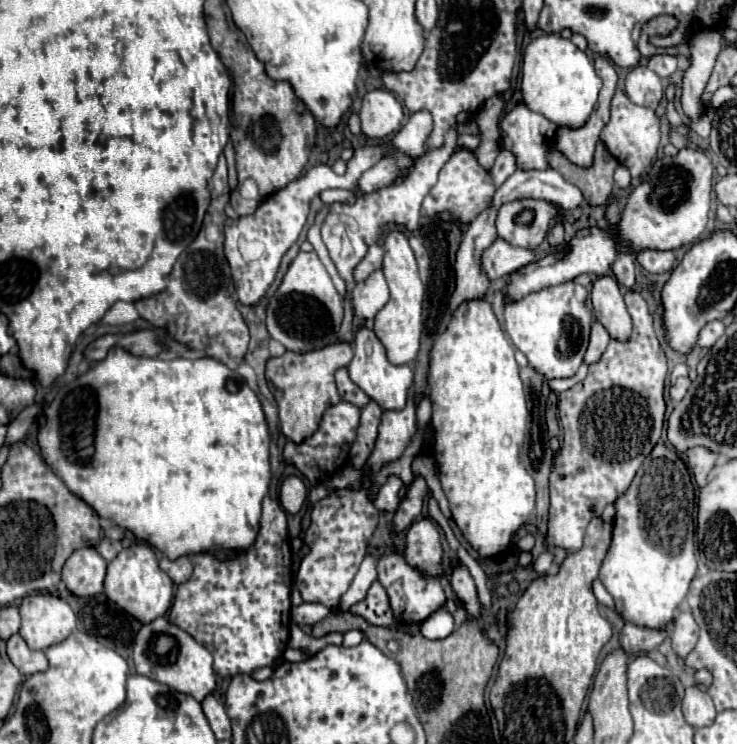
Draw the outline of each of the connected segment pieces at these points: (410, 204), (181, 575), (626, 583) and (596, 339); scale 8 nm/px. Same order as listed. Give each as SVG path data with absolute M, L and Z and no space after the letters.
M456 129L448 131L444 147L438 147L436 151L426 151L426 155L416 163L414 171L408 175L408 179L404 183L386 187L384 191L376 191L372 195L366 195L364 199L358 199L354 205L342 205L342 203L332 205L332 209L328 211L328 215L322 223L322 241L328 247L328 253L334 261L340 277L346 283L352 283L352 269L366 255L366 249L380 239L380 227L384 223L394 223L394 225L406 227L410 231L414 231L418 227L422 201L428 195L428 191L436 185L440 169L452 157L456 137L458 137Z
M162 557L160 559L160 569L166 571L176 585L188 581L190 575L192 575L192 563L190 563L188 557L180 557L176 561L170 561L168 557Z
M658 443L646 457L644 465L638 469L628 491L616 499L616 519L612 545L604 557L600 581L608 593L618 603L618 613L626 623L636 623L644 627L664 627L676 615L682 605L690 581L696 575L696 545L694 545L694 485L688 467L666 443Z
M594 321L592 323L592 333L590 333L590 345L588 345L588 351L584 355L584 361L588 365L596 363L596 359L600 359L600 355L604 353L608 341L610 341L610 333L606 331L606 327L600 321Z

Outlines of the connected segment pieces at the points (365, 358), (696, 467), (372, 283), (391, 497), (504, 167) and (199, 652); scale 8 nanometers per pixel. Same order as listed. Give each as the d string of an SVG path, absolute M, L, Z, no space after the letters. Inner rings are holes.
M360 327L354 335L354 357L348 365L348 373L350 379L370 397L376 399L376 403L380 403L380 407L384 409L404 409L406 401L408 401L408 393L410 387L414 383L414 373L408 365L394 365L388 361L384 345L380 343L380 339L376 337L376 333L368 327Z
M692 447L692 449L686 451L686 455L688 455L688 465L694 473L694 479L696 479L698 487L704 487L706 477L708 477L710 469L714 467L714 463L720 455L712 449L708 449L708 447Z
M376 269L366 281L356 283L352 289L354 313L362 319L374 319L374 315L388 303L388 299L388 285L380 269Z
M390 477L378 491L378 497L374 501L374 507L384 513L384 511L390 511L394 513L398 509L398 503L400 503L400 497L398 497L398 491L402 487L402 481L398 477Z
M500 151L500 155L494 161L494 167L490 169L492 183L496 187L500 187L514 171L516 171L516 159L512 159L512 153L510 151Z
M158 617L150 625L142 627L136 635L134 643L134 665L140 675L176 687L180 693L192 695L196 701L202 701L216 689L216 673L212 669L212 653L196 643L192 635L188 635L178 625L166 623L164 617Z

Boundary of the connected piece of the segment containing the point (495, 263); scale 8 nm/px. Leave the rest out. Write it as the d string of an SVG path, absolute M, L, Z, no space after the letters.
M496 239L484 253L482 253L482 271L490 281L508 277L510 273L522 269L524 265L534 261L532 251L524 251L520 247L512 247L504 243L504 239Z

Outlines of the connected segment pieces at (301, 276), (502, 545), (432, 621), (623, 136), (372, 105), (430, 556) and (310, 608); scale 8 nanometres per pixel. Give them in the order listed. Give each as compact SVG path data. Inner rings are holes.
M300 251L292 261L288 273L284 275L282 285L268 303L266 327L270 337L280 341L288 351L306 353L336 343L336 333L340 331L342 323L342 311L342 297L332 285L332 279L318 255L314 251Z
M468 299L464 303L460 303L452 315L450 321L446 323L444 331L440 331L436 335L434 347L430 351L430 371L428 371L428 385L430 385L430 401L432 401L432 429L434 429L434 457L438 463L438 471L440 471L440 483L442 483L442 491L448 497L450 503L450 511L452 517L456 521L456 525L460 527L460 531L464 533L464 537L468 539L468 543L482 555L484 558L498 558L499 555L505 553L512 543L514 533L530 519L530 515L534 513L534 499L536 499L536 491L534 491L534 479L528 475L528 471L524 469L524 465L520 463L520 445L524 441L526 435L526 427L528 427L528 409L526 409L526 397L524 397L524 385L520 379L520 367L514 359L514 345L506 339L496 313L492 309L492 305L486 299Z
M440 609L422 623L420 631L428 639L444 639L454 631L454 617L446 609Z
M618 89L614 99L612 99L610 121L602 129L600 139L604 141L608 151L618 159L618 163L628 167L632 177L640 177L642 171L646 167L650 167L654 163L654 159L656 159L656 151L658 151L658 143L660 143L660 123L658 123L658 117L656 117L656 113L652 109L632 103L626 97L626 93Z
M374 89L364 95L360 107L362 133L372 139L384 139L394 135L404 119L402 105L386 89Z
M430 517L418 519L406 529L406 547L402 555L406 563L416 567L424 577L442 577L446 573L440 529Z
M302 603L292 609L292 619L294 619L294 623L298 623L302 627L302 625L314 625L330 613L332 611L320 603Z

